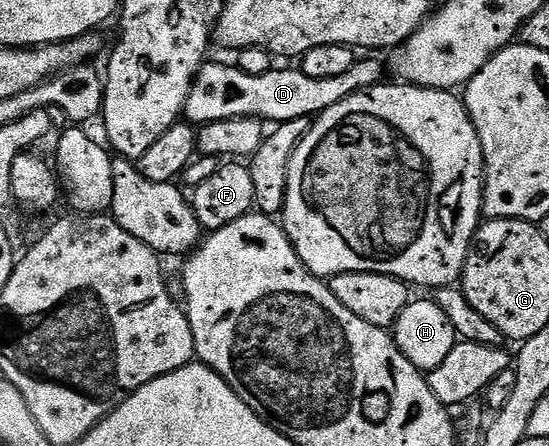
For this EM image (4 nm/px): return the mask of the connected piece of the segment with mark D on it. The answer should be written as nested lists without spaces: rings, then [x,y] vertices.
[[[366,56],[355,61],[348,72],[332,80],[316,80],[300,68],[281,70],[275,68],[264,72],[264,76],[248,76],[248,72],[238,69],[237,65],[225,66],[222,62],[207,61],[194,79],[190,98],[186,101],[185,117],[194,124],[219,122],[229,118],[257,118],[266,124],[277,124],[296,120],[297,118],[313,119],[323,114],[332,104],[340,104],[357,90],[367,90],[383,81],[382,66],[377,57]]]

